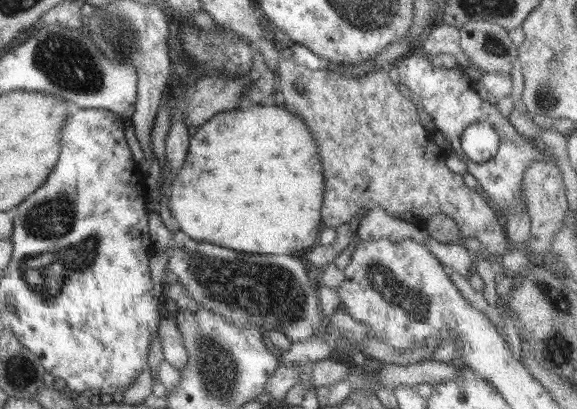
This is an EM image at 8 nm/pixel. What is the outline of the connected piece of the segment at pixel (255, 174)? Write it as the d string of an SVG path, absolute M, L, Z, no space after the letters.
M269 102L261 104L248 104L239 109L219 112L208 122L199 126L199 130L189 139L188 152L183 167L174 176L169 205L171 206L171 216L179 228L193 240L205 240L209 244L217 244L223 248L231 250L253 253L255 255L293 255L312 250L318 242L319 232L322 230L322 206L323 193L325 188L325 177L321 172L321 156L317 150L317 144L305 122L289 112L285 107L279 107Z

